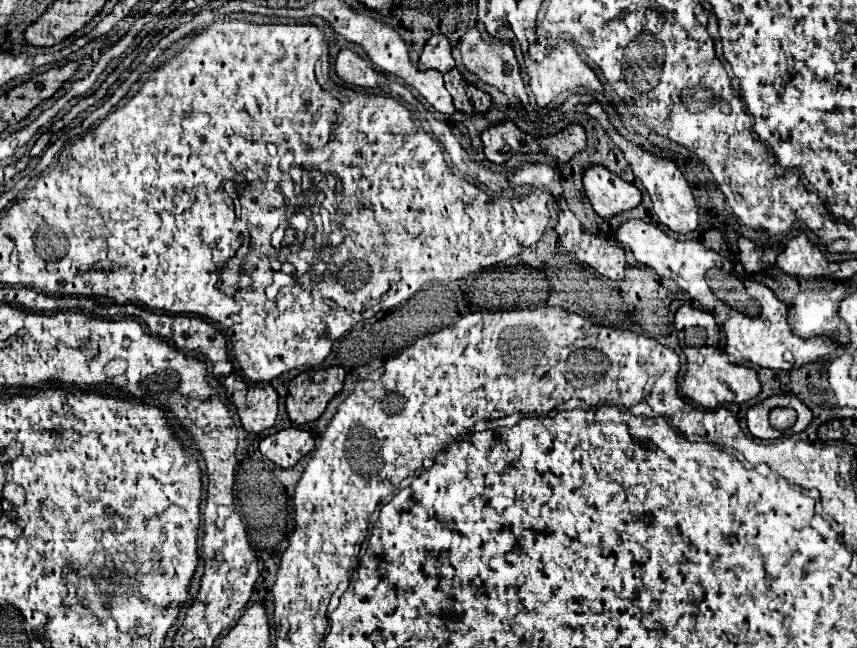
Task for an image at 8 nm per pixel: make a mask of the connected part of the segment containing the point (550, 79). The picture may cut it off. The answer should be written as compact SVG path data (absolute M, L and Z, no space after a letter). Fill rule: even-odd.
M560 40L556 46L548 48L546 58L540 64L534 64L534 62L526 64L526 70L528 70L528 76L530 76L530 88L532 88L534 96L536 96L538 106L548 106L552 100L558 98L560 92L570 90L570 88L578 88L578 86L584 86L584 88L588 88L592 92L604 92L602 82L596 78L592 68L586 62L580 60L580 56L574 50L572 42Z

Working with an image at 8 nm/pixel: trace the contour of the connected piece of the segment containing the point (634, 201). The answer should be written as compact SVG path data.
M590 166L582 172L582 182L588 200L602 218L610 218L622 210L636 208L642 202L640 190L622 180L604 166Z

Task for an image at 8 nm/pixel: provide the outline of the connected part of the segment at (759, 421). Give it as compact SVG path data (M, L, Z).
M770 396L770 398L762 400L760 404L750 406L748 414L746 414L746 422L748 422L748 430L752 432L752 436L756 436L756 438L780 438L782 434L768 424L768 412L774 406L788 406L788 404L790 404L790 396Z

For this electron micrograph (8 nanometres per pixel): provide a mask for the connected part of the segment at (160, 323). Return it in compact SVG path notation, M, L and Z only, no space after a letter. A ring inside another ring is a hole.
M144 310L140 314L140 318L148 324L150 332L152 334L158 334L162 336L164 340L168 342L174 342L174 346L178 350L188 350L188 352L200 352L200 354L206 354L208 360L212 362L212 372L216 378L220 376L228 376L232 372L232 364L228 360L228 354L226 354L226 338L206 320L202 318L194 318L194 316L172 316L172 314L156 314L156 312L150 312L150 310Z

